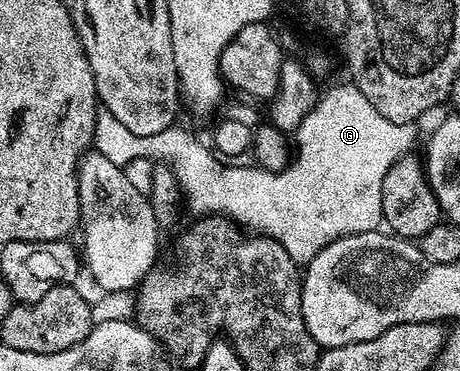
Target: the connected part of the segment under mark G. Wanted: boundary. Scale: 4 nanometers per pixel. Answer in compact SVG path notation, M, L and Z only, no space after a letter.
M353 82L338 83L326 92L321 92L316 110L300 121L298 130L292 139L298 142L296 154L282 171L270 172L257 165L250 167L229 167L209 146L207 148L190 131L180 125L173 125L154 136L137 136L125 125L120 125L110 111L99 110L94 130L93 150L99 151L108 161L123 168L125 163L136 158L148 158L153 161L168 161L168 166L178 179L181 198L190 206L194 217L221 215L238 224L239 228L250 233L267 235L274 239L294 258L299 265L309 263L321 247L338 239L342 235L355 235L365 231L376 231L383 226L382 186L388 169L396 160L411 150L418 139L417 122L393 124L387 118L376 113L372 101L360 93Z

